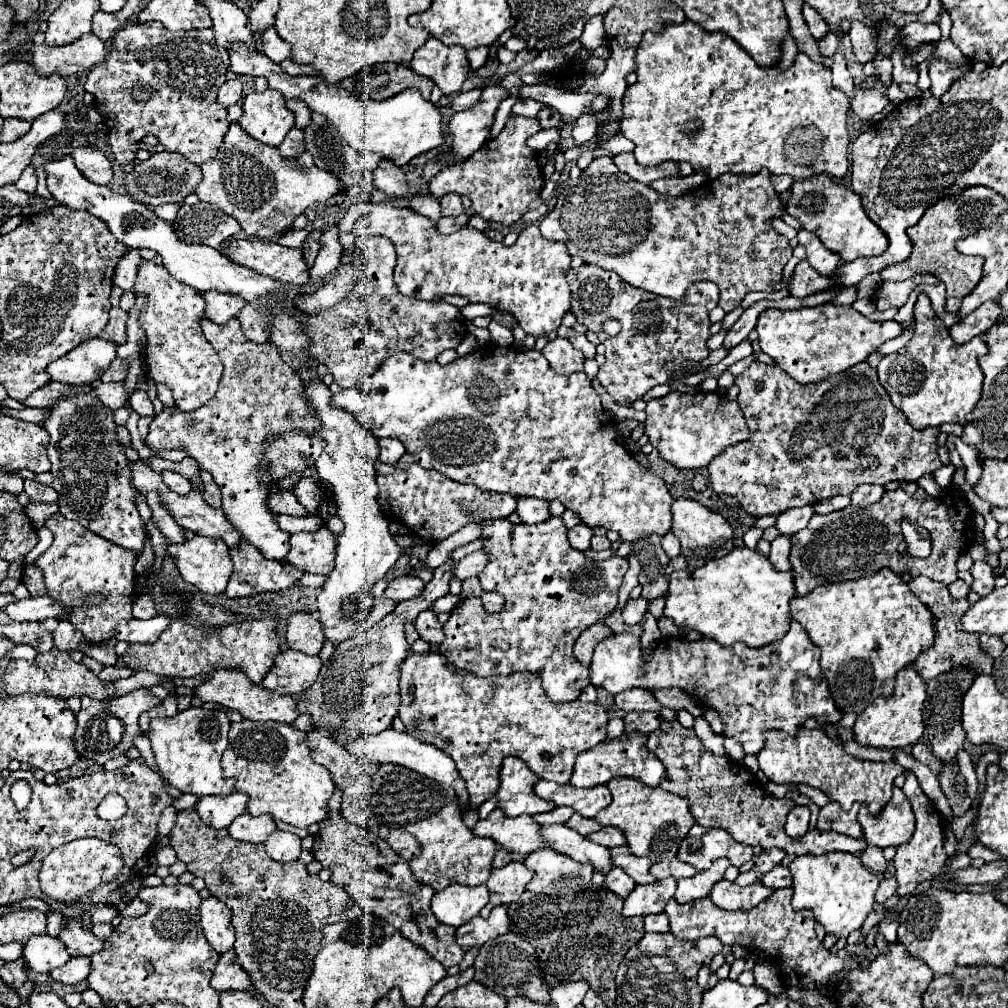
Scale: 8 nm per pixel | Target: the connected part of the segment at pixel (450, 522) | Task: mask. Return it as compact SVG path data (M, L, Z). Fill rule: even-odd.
M404 454L398 464L376 464L380 510L390 520L406 524L410 534L420 536L424 542L442 542L470 522L506 518L516 512L516 498L496 492L482 492L480 488L466 486L446 478L436 470L422 468L410 454Z

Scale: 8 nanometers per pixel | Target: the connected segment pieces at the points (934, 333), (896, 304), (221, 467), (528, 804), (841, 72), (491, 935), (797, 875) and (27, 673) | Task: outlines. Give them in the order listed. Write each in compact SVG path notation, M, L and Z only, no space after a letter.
M918 294L914 320L916 328L912 340L900 352L880 360L876 368L880 384L916 430L940 426L944 422L966 424L966 414L976 408L982 396L984 376L978 358L980 354L986 354L986 344L982 338L974 338L968 344L956 346L942 320L936 318L926 294Z
M914 276L908 278L904 282L884 282L876 294L876 306L878 310L888 310L888 308L900 308L906 304L910 292L918 286L918 284L938 284L940 280L936 276Z
M202 318L200 326L224 364L220 388L214 398L194 412L164 408L154 416L146 442L154 452L186 450L188 456L198 462L200 470L212 474L222 492L222 510L242 536L266 558L282 560L286 550L290 550L290 534L278 528L274 520L276 514L266 506L268 488L258 484L258 460L262 460L266 438L274 432L294 428L304 432L318 430L320 424L314 406L306 400L300 378L282 362L274 344L250 342L244 336L238 318L230 318L226 324L214 324L208 318Z
M504 758L504 766L500 772L500 790L498 800L500 808L506 814L540 814L556 808L554 802L542 800L534 794L534 784L540 780L520 758Z
M836 50L832 56L832 76L834 76L834 84L836 88L840 88L848 98L854 96L854 82L850 78L850 72L846 68L846 58L842 50Z
M498 906L492 910L490 918L472 918L468 924L460 926L456 930L456 942L458 946L462 946L464 950L470 950L472 946L482 946L488 940L494 940L502 934L506 934L510 928L510 920L506 914L506 906Z
M828 852L822 856L804 854L794 858L788 868L794 880L792 908L810 908L816 916L816 922L836 938L846 938L850 932L858 930L866 916L874 910L874 892L880 880L866 866L862 866L858 856L850 856L846 852Z
M52 648L50 652L38 654L32 662L28 660L10 660L6 674L4 674L4 690L6 694L20 694L20 692L50 692L54 696L70 698L70 696L88 696L94 700L106 700L114 694L112 682L102 682L94 676L84 664L74 662L66 652L58 652Z

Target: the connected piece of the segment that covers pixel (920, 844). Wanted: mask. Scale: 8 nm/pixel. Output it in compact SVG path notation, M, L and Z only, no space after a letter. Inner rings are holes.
M906 776L904 794L912 802L912 810L916 816L916 832L910 838L910 842L898 846L898 850L896 850L894 868L896 868L896 880L898 880L898 890L896 890L898 896L908 896L910 892L914 892L914 888L920 882L932 880L934 876L938 876L948 860L948 856L944 852L944 832L942 832L942 824L940 824L940 814L936 814L934 804L922 792L916 776Z

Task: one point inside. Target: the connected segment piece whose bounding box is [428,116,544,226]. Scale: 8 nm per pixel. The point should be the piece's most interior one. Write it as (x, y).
(503, 177)

